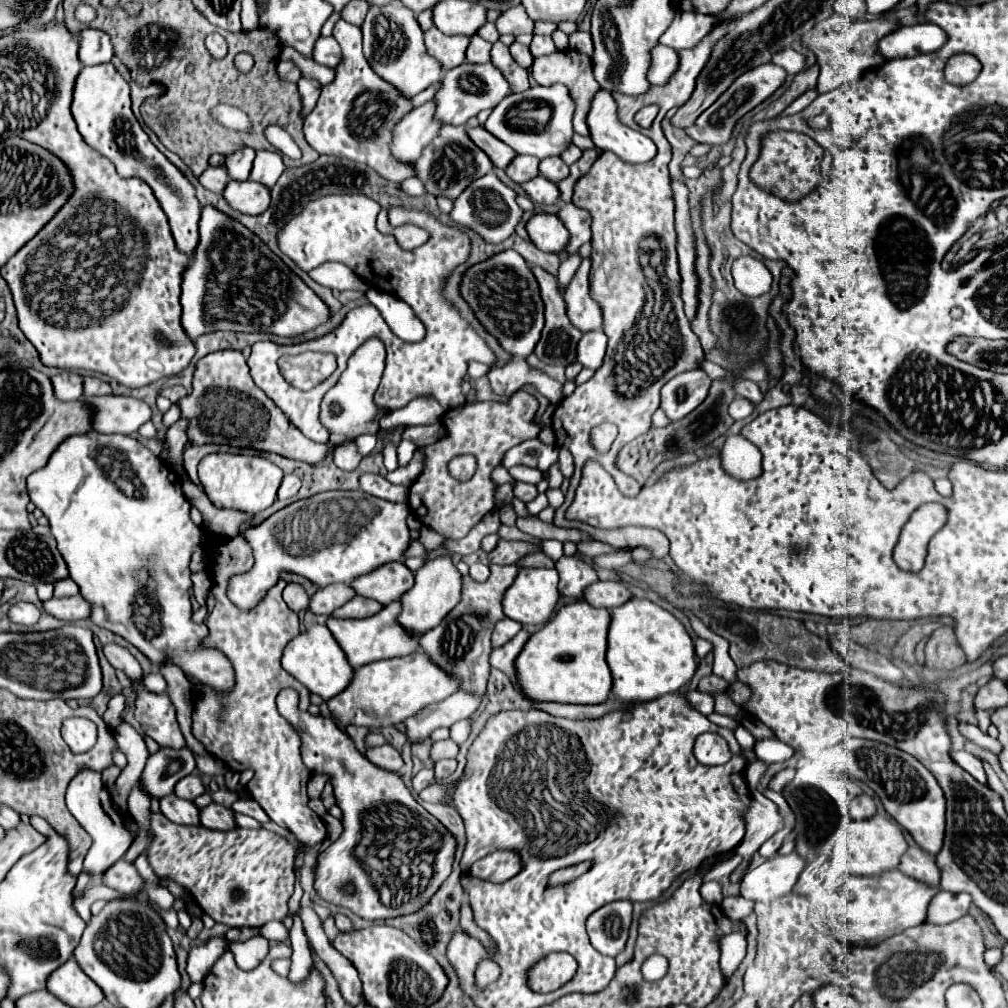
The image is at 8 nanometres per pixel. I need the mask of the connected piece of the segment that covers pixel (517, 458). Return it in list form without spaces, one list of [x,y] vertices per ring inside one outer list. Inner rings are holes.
[[[525,440],[523,444],[511,448],[505,458],[503,458],[503,466],[511,468],[515,464],[525,464],[537,470],[547,470],[555,460],[557,460],[557,446],[547,446],[541,440]]]

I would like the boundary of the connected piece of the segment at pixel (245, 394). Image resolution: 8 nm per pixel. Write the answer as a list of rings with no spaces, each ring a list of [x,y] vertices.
[[[219,350],[203,356],[197,362],[193,392],[179,400],[179,408],[189,418],[189,440],[193,444],[229,444],[239,448],[255,448],[263,452],[275,452],[285,458],[301,462],[321,462],[327,444],[317,444],[305,438],[273,400],[253,384],[247,362],[239,350]]]

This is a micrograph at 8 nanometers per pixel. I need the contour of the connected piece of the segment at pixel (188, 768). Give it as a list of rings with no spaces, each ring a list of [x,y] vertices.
[[[183,746],[181,750],[159,748],[147,758],[145,770],[141,774],[143,788],[157,798],[173,792],[175,782],[193,772],[193,752]]]

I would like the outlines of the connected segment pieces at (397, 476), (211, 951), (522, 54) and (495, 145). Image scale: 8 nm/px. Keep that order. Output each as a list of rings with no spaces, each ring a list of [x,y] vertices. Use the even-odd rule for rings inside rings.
[[[417,448],[409,464],[407,464],[407,466],[399,466],[397,470],[389,472],[386,476],[386,479],[393,484],[403,484],[403,486],[411,486],[411,484],[413,484],[413,482],[417,480],[419,472],[423,470],[423,466],[425,466],[424,461],[425,457],[423,453],[419,448]]]
[[[211,936],[205,944],[193,946],[187,958],[187,974],[191,982],[201,982],[211,970],[213,962],[217,962],[217,958],[225,954],[225,950],[229,950],[229,942],[225,936]]]
[[[515,40],[509,48],[511,48],[511,54],[513,54],[513,58],[515,58],[515,62],[517,62],[519,66],[529,68],[529,66],[533,64],[533,56],[531,56],[531,52],[529,52],[527,46],[523,46],[523,44],[519,44],[519,42]]]
[[[467,126],[467,134],[469,138],[491,158],[491,162],[497,166],[497,168],[507,168],[507,164],[517,156],[513,148],[509,148],[507,144],[499,142],[493,134],[489,134],[483,126],[479,128],[471,128]]]

